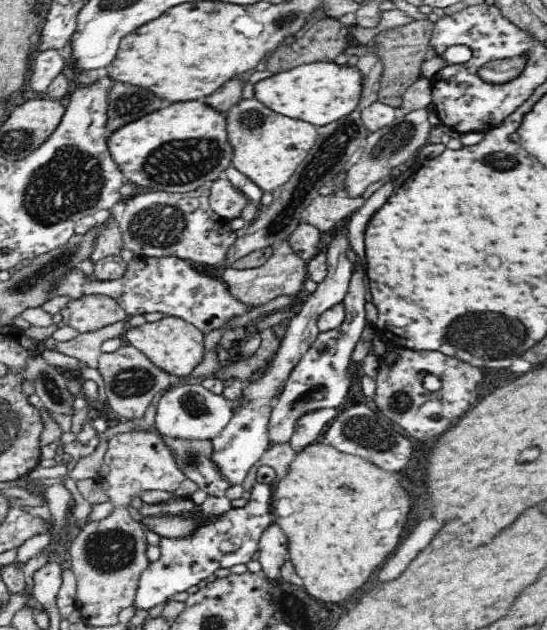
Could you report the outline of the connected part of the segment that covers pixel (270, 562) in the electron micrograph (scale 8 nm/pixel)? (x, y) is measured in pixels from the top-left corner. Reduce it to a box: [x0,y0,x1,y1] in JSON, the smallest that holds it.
[259,524,289,578]

